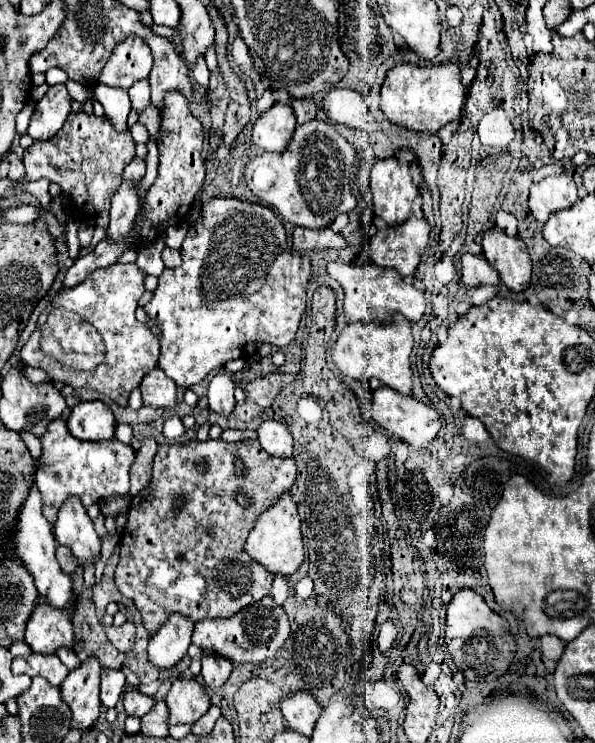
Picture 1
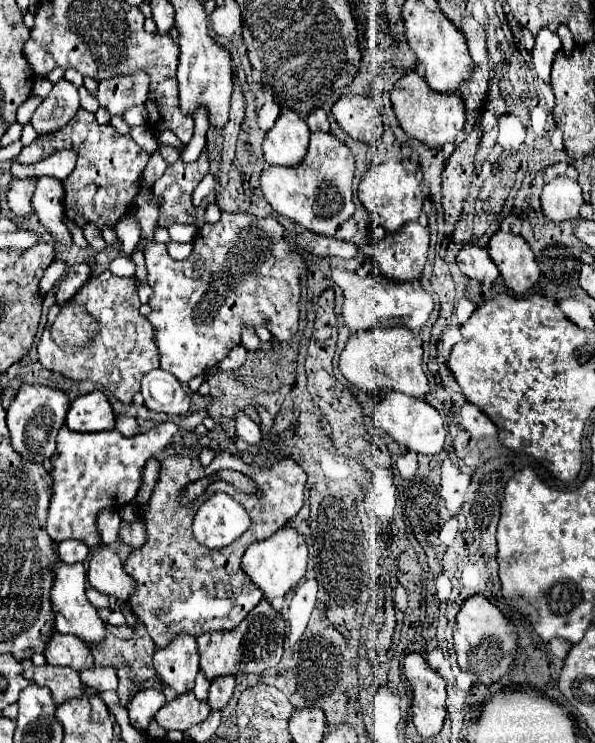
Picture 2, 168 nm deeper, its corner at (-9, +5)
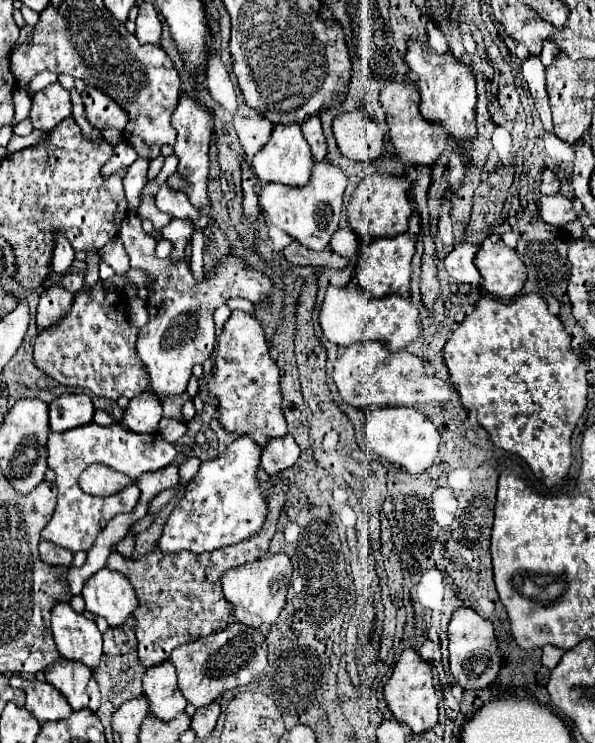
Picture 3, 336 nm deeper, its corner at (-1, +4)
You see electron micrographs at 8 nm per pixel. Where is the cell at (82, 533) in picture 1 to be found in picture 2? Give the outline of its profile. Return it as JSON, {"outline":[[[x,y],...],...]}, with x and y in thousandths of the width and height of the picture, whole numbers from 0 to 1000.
{"outline":[[[175,731],[171,736],[158,736],[158,742],[151,742],[148,782],[158,793],[175,801],[192,801],[202,809],[215,809],[229,793],[225,779],[218,779],[205,766],[195,742]]]}

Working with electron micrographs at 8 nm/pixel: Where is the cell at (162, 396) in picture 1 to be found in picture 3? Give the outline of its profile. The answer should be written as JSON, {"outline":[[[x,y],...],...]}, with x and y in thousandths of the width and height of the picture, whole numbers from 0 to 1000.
{"outline":[[[242,525],[229,536],[218,538],[215,549],[208,552],[205,571],[222,581],[262,581],[266,568],[272,563],[272,544],[262,530],[252,525]]]}

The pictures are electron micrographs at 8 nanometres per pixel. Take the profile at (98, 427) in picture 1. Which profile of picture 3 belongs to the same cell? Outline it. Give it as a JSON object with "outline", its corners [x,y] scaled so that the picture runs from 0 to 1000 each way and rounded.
{"outline":[[[104,530],[81,544],[81,560],[91,581],[111,581],[155,568],[158,546],[145,530]]]}

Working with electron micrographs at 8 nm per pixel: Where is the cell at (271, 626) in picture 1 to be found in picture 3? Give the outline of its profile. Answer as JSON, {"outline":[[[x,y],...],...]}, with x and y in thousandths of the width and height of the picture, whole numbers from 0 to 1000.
{"outline":[[[387,840],[360,856],[333,859],[329,864],[292,872],[282,888],[296,896],[299,926],[306,929],[306,937],[326,953],[339,953],[366,942],[376,931],[410,923],[430,913],[450,894],[450,872],[437,848],[407,840]]]}

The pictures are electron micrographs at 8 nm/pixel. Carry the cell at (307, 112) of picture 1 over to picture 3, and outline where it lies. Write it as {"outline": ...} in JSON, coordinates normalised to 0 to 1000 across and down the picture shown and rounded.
{"outline":[[[524,156],[518,159],[511,167],[508,167],[508,178],[524,199],[524,207],[531,215],[545,215],[548,213],[548,186],[541,180],[541,167],[538,167],[538,159],[534,156]]]}

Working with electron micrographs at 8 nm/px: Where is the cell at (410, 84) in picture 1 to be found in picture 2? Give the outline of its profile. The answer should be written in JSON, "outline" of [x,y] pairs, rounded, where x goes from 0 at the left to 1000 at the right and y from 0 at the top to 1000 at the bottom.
{"outline":[[[689,96],[682,98],[655,122],[655,136],[662,141],[662,152],[676,168],[676,174],[709,190],[716,198],[743,198],[746,192],[763,192],[766,182],[776,176],[780,163],[783,163],[783,144],[780,144],[780,133],[773,125],[736,125],[726,122],[723,114],[716,114],[716,109]]]}

